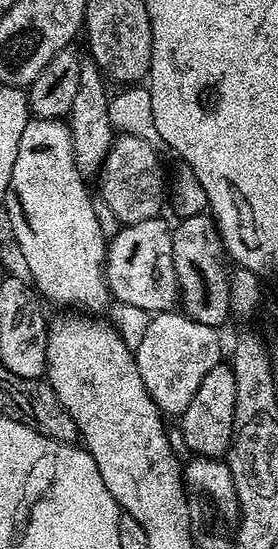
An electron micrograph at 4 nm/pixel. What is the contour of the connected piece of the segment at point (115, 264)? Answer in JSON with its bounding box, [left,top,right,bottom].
[106,218,179,314]

